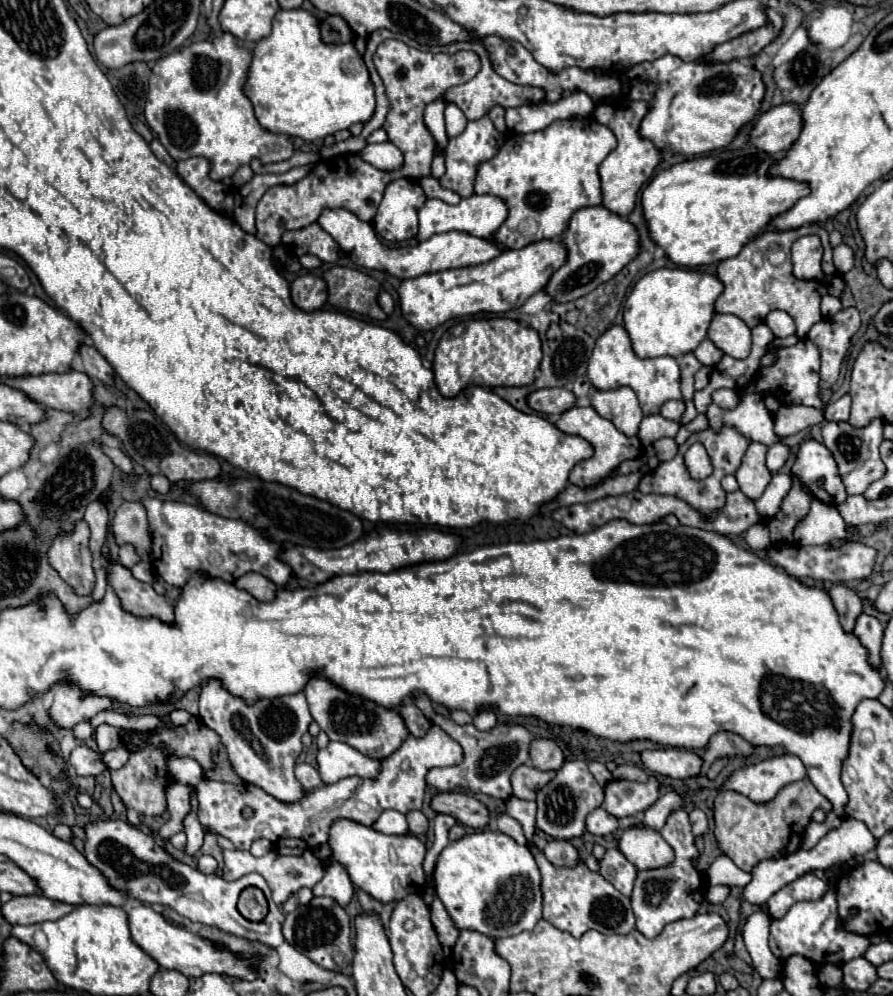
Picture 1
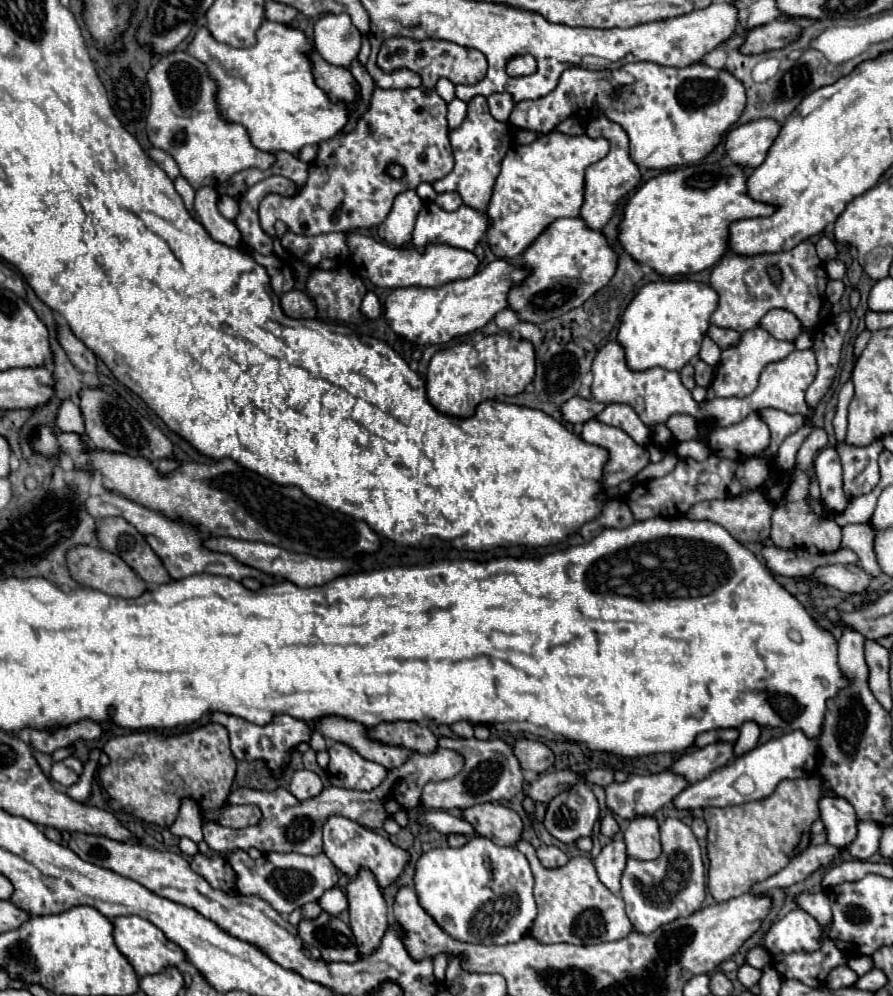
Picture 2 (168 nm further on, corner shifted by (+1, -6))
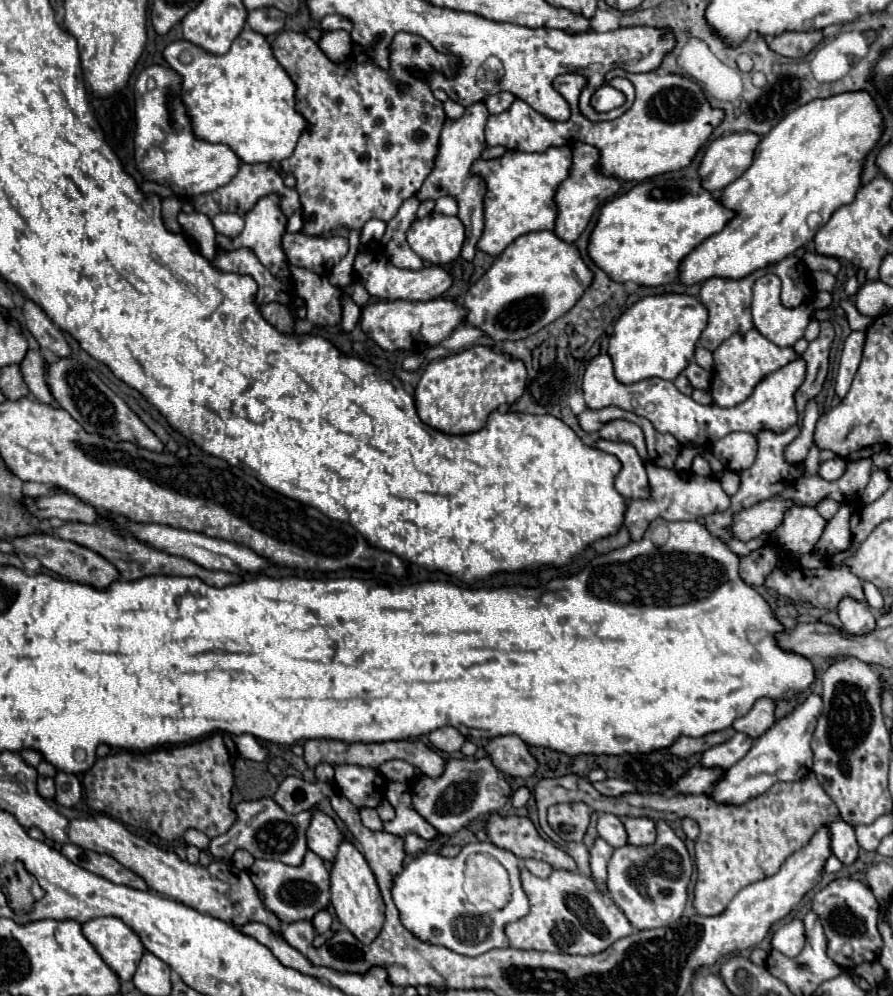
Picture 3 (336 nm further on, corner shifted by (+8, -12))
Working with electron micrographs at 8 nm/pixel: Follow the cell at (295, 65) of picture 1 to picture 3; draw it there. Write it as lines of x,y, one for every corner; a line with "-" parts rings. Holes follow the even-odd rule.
245,27
227,55
213,55
185,39
171,43
163,51
163,55
169,67
183,77
183,101
187,105
195,135
211,143
229,145
243,163
283,161
293,155
293,149
303,131
311,129
307,119
295,109
295,83
279,65
271,45
261,33
255,33
253,29

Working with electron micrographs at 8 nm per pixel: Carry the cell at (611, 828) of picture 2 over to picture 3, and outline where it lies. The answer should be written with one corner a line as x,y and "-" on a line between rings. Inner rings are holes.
603,813
599,817
599,821
597,821
597,833
611,847
623,847
623,845
627,845
627,833
623,829
623,823
615,815
611,815
611,813

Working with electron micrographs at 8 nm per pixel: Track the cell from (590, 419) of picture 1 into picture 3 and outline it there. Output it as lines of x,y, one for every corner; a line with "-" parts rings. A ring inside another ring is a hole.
597,439
595,443
597,449
605,453
613,453
621,461
621,471
615,477
615,489
625,497
625,499
635,499
643,497
647,493
647,473
645,465
639,459
635,447
625,441
607,441
607,439

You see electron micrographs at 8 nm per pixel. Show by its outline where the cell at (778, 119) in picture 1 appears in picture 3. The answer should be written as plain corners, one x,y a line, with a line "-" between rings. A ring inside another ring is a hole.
751,131
731,133
711,141
699,167
703,187
709,191
719,191
739,179
753,163
759,141
761,137

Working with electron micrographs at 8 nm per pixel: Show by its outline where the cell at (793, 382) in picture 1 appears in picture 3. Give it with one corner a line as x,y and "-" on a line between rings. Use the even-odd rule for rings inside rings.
597,355
591,359
591,363
585,369
583,375
583,397
589,409
603,409
603,407
619,407
631,413
637,413
653,423
653,427
661,433
671,433
679,443
693,441
697,445
709,447
721,437
733,433
733,431
747,431
747,433
759,433
759,429
787,429
797,423
797,411
795,411
795,393
799,385
805,381
805,361
797,357
795,361
787,363
785,367
769,373
765,379
757,383
753,393
747,401
723,409
717,405
699,405
691,397
679,393
673,385
673,381
665,379
643,379
633,385
623,385
617,381
613,373
613,361
609,355

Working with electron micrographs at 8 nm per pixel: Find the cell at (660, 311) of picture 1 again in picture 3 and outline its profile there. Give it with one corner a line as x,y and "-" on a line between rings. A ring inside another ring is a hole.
649,295
631,305
615,323
615,331
609,339
609,355
615,365
615,377
621,383
637,383
641,379
651,379
651,377
661,377
673,381
693,359
697,339
701,331
707,325
707,309
697,297
687,297
687,295

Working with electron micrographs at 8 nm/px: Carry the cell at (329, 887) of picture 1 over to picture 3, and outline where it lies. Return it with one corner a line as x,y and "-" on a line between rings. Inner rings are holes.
321,909
315,917
313,917
313,927
317,929
317,933
325,933
331,927
331,913
327,909

